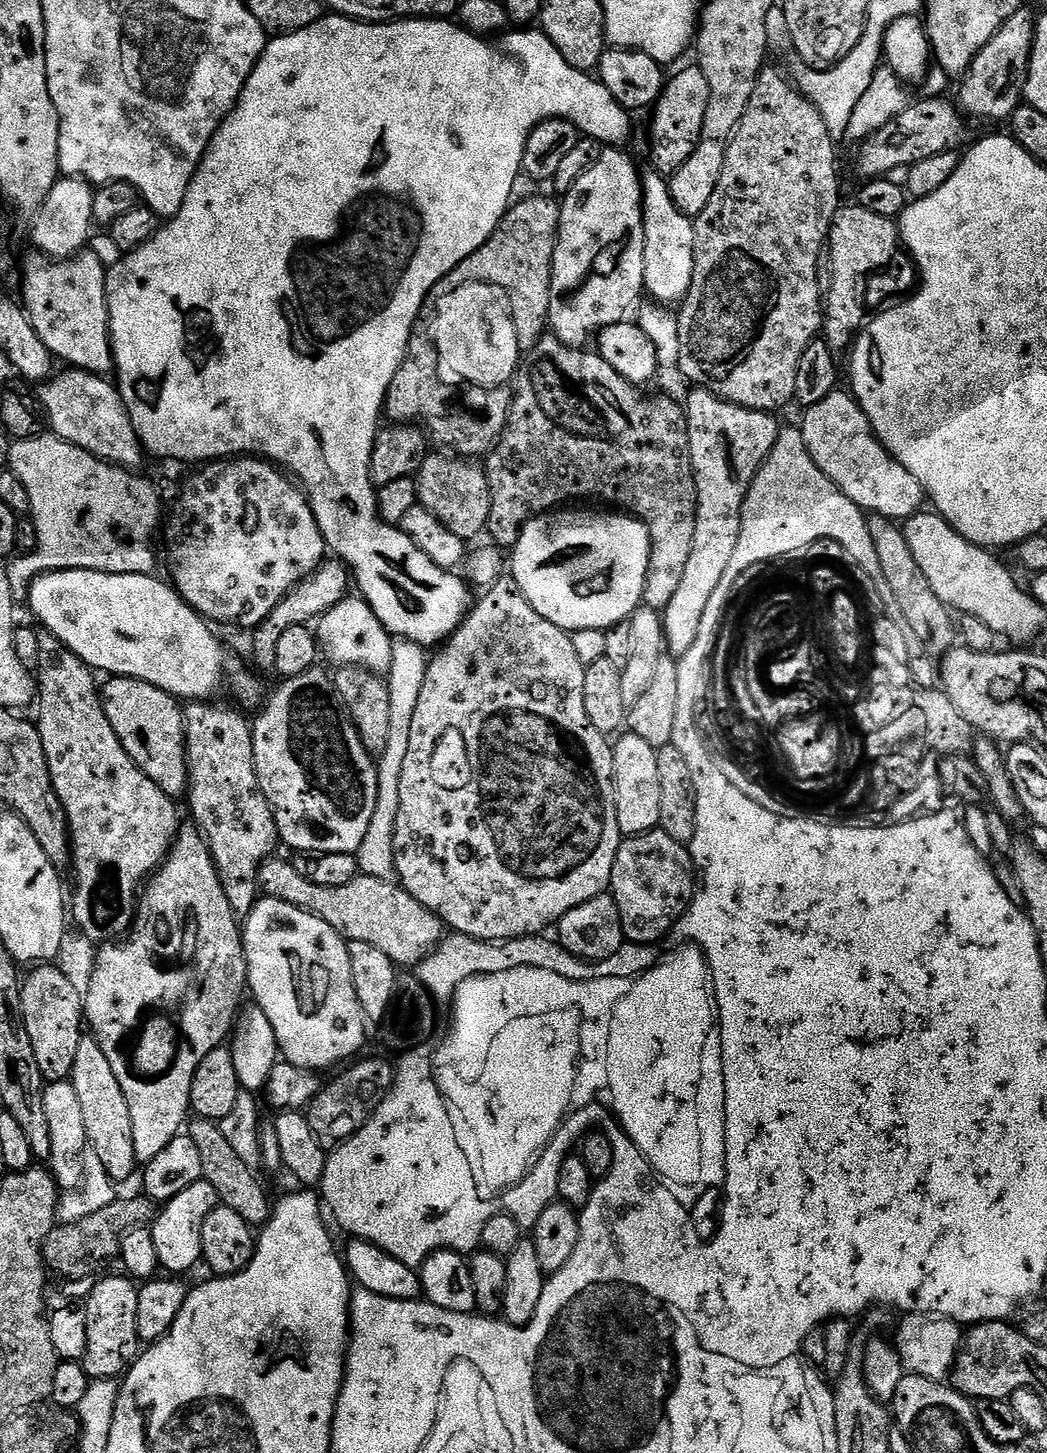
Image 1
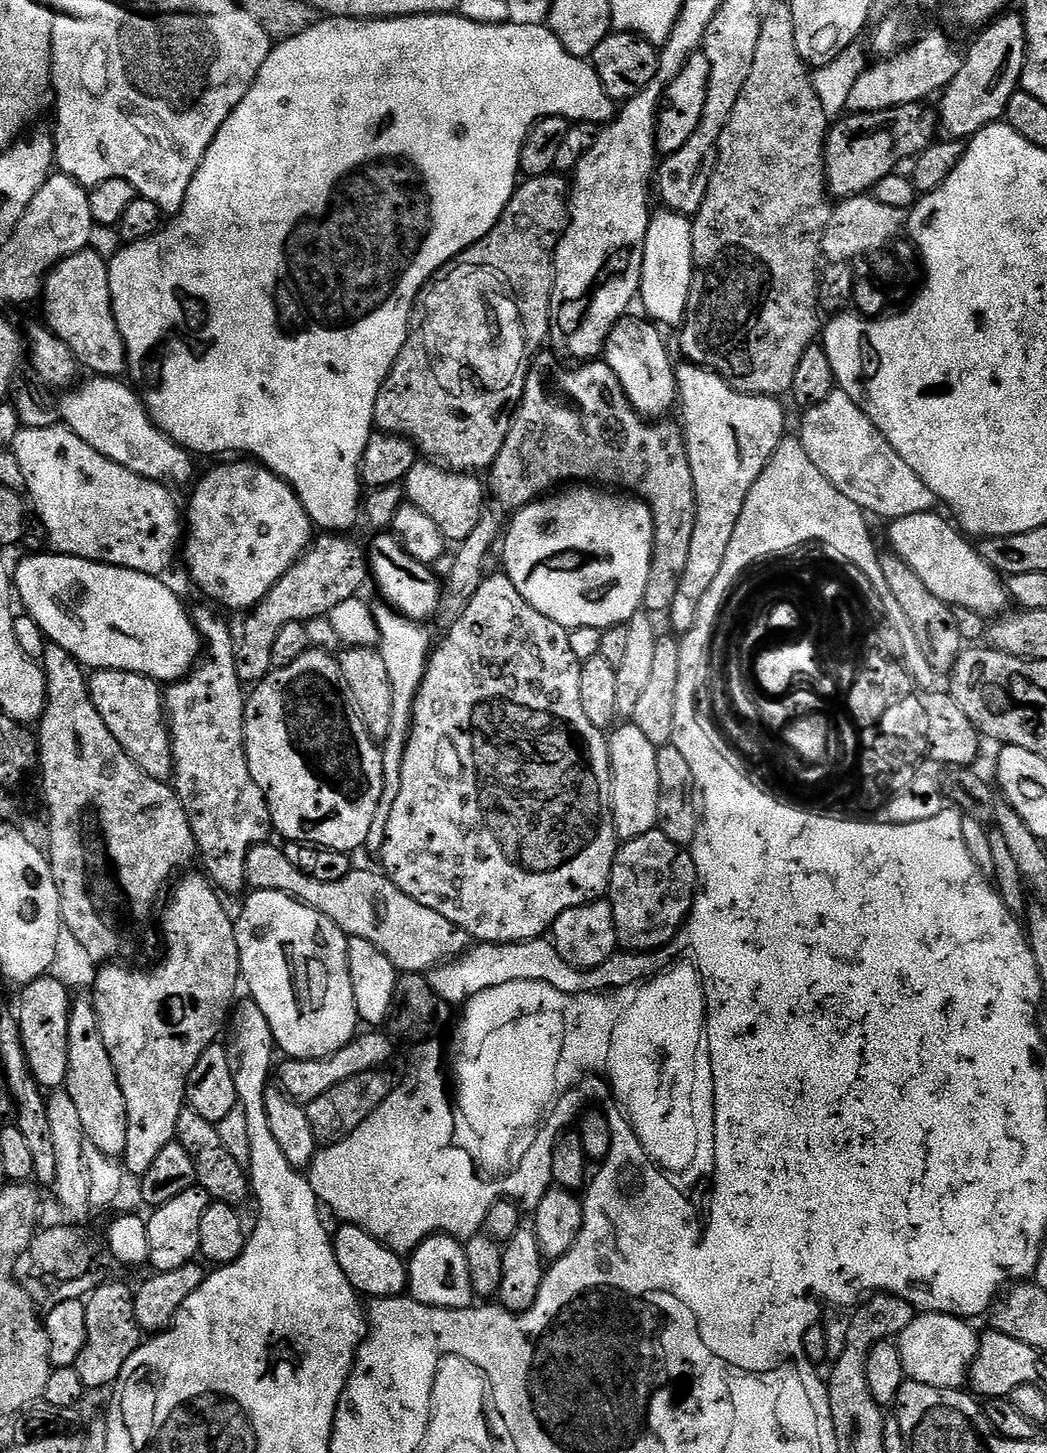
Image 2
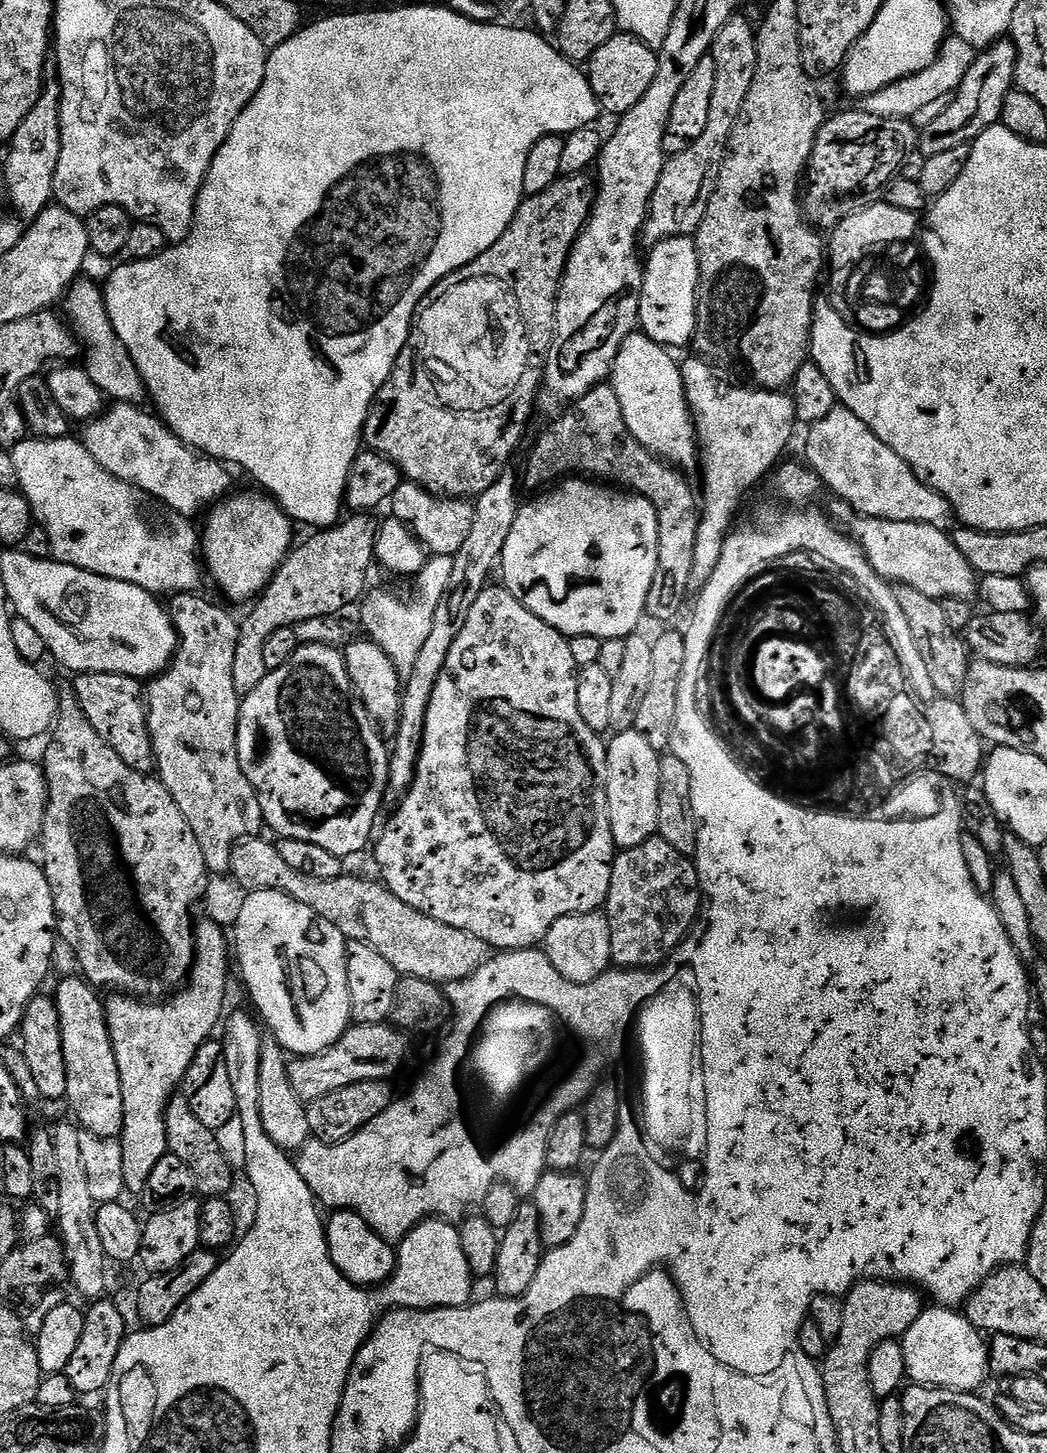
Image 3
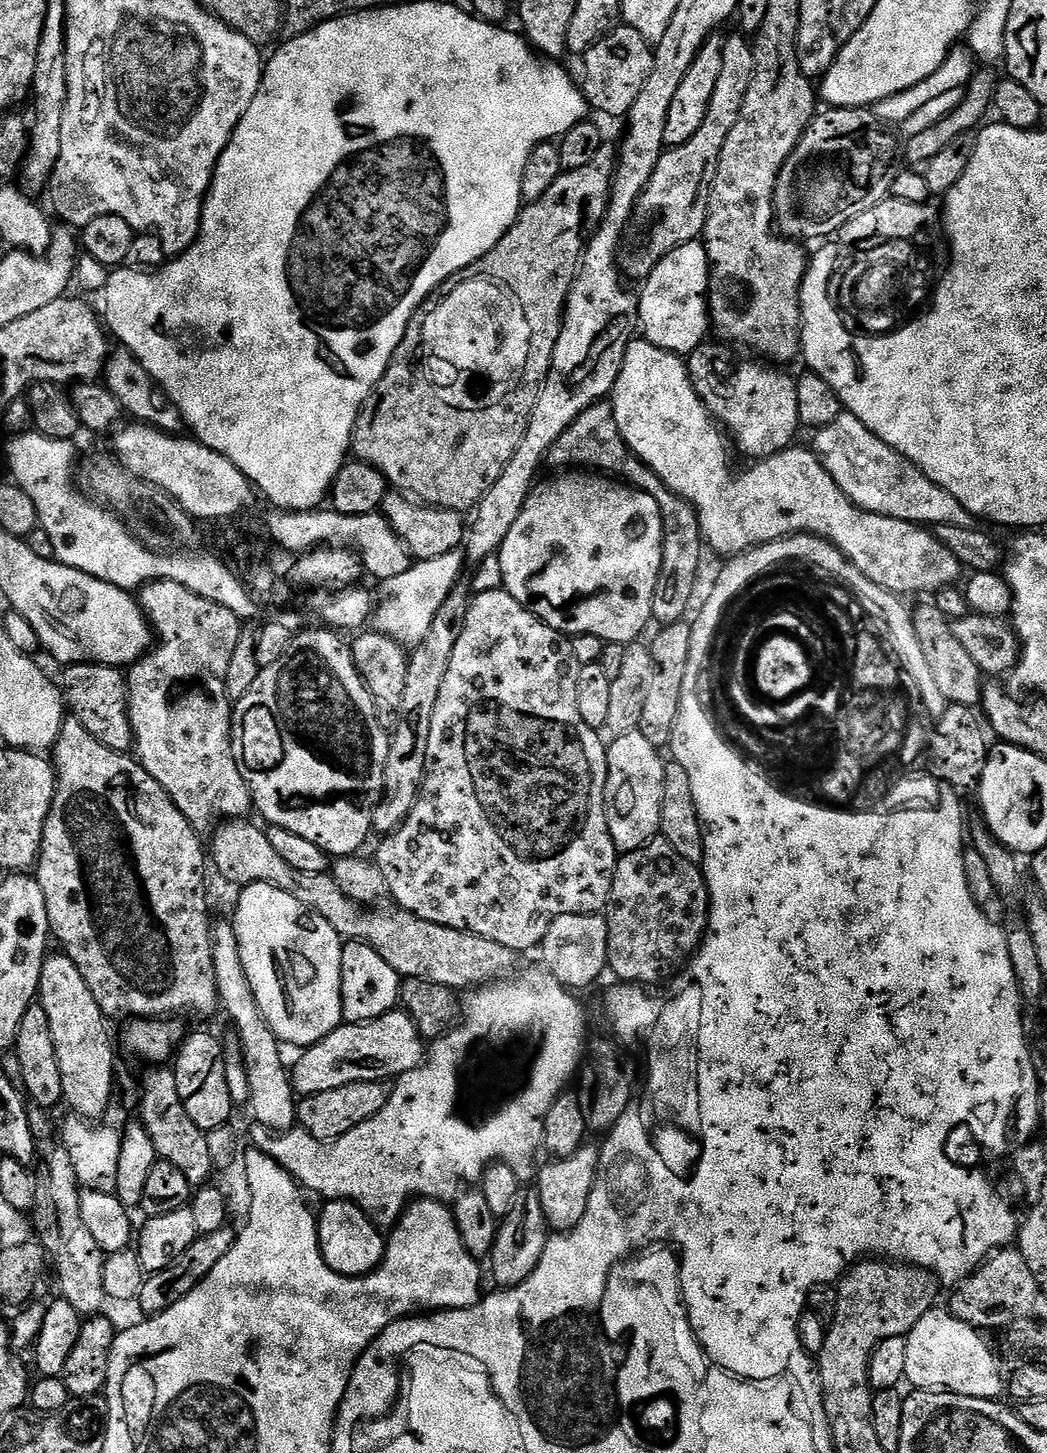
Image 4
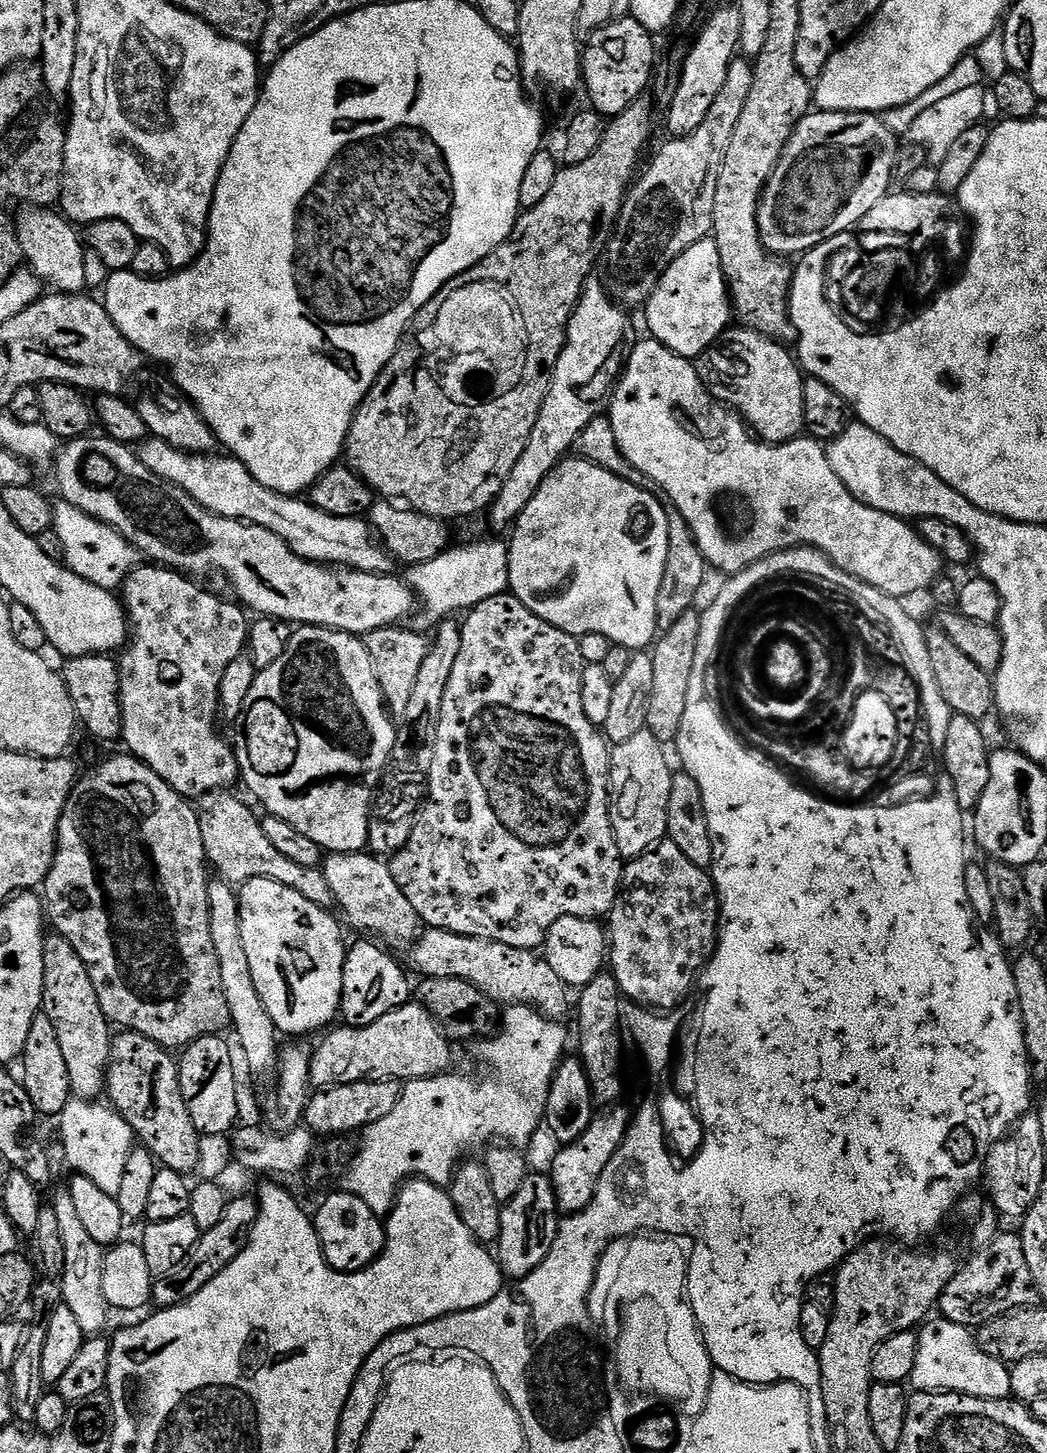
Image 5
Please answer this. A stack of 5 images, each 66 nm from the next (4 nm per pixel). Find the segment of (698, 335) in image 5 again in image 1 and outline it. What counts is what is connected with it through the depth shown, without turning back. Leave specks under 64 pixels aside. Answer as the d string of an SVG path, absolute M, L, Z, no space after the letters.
M655 170L645 171L642 176L642 187L644 189L644 287L647 295L652 295L649 297L653 301L659 302L664 306L676 306L683 301L684 295L690 290L690 278L694 270L694 224L686 213L678 210L678 206L673 202L672 195L668 190L668 180L661 173Z

